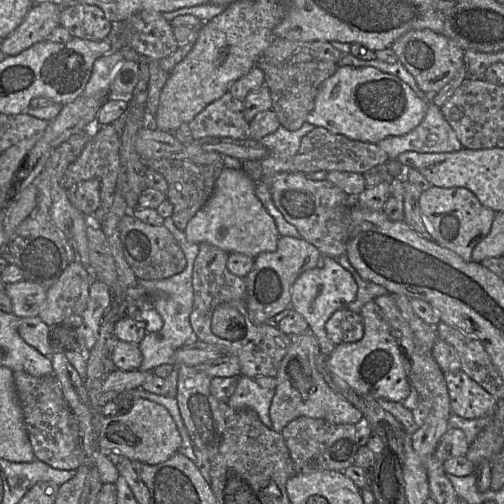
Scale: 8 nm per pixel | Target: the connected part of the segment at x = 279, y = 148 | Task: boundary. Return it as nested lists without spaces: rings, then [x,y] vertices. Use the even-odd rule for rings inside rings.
[[[305,122],[298,130],[289,131],[282,125],[279,128],[259,140],[265,146],[269,155],[262,159],[262,179],[255,183],[255,193],[268,213],[275,220],[277,229],[281,236],[302,238],[297,228],[286,221],[283,214],[273,203],[270,185],[272,178],[282,172],[297,172],[293,163],[293,157],[298,152],[301,139],[315,126]]]

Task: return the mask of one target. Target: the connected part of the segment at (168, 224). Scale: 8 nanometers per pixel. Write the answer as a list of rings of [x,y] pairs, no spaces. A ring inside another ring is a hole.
[[[172,218],[164,219],[164,226],[171,232],[180,248],[185,259],[185,269],[169,278],[161,280],[141,280],[137,278],[137,284],[144,289],[147,297],[147,306],[152,307],[162,318],[162,327],[153,333],[146,333],[143,340],[139,343],[139,348],[143,356],[143,362],[139,371],[153,370],[162,364],[177,365],[175,352],[192,340],[196,340],[196,335],[190,323],[190,315],[193,311],[194,292],[192,284],[192,271],[195,259],[199,253],[199,246],[189,242],[184,231],[178,229]]]

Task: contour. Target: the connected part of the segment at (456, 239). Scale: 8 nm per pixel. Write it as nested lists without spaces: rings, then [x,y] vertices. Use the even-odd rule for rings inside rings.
[[[431,186],[421,192],[419,207],[432,230],[432,240],[452,250],[465,261],[472,261],[474,247],[489,234],[496,215],[496,212],[482,205],[475,194],[465,187]]]

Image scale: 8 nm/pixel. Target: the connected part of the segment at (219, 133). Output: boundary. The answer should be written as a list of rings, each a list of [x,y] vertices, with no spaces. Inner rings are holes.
[[[229,92],[207,105],[188,125],[195,140],[205,137],[250,139],[250,126],[244,118],[244,102]]]

